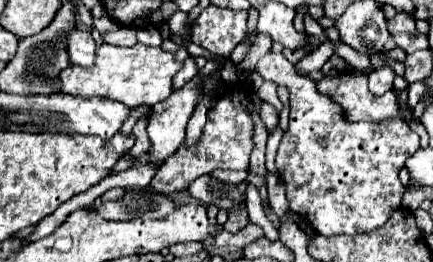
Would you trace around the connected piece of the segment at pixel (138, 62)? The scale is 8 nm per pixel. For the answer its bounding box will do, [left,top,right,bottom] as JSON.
[56,44,182,108]

